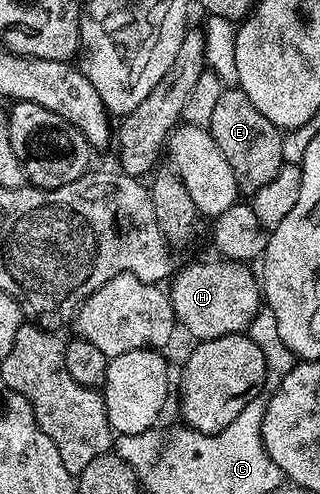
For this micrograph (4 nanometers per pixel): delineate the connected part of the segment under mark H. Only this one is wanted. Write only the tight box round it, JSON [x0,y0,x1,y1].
[169,260,261,340]

